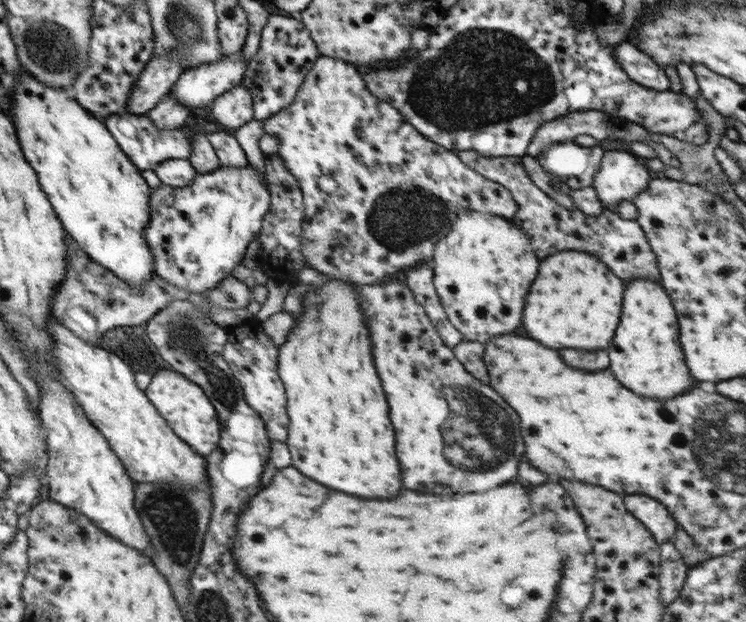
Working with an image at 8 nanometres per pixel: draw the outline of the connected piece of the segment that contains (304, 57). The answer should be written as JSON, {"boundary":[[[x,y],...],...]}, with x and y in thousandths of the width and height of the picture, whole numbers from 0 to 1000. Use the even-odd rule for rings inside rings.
{"boundary":[[[362,24],[359,35],[351,47],[346,80],[335,95],[322,137],[338,150],[340,191],[355,195],[365,185],[374,182],[379,174],[386,174],[394,164],[399,145],[405,140],[409,122],[430,88],[432,85],[420,66],[416,50],[405,39],[405,32],[398,24],[390,27]]]}

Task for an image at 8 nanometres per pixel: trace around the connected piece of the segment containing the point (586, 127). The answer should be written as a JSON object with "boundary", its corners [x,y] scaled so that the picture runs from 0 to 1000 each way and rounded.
{"boundary":[[[800,177],[763,182],[731,198],[727,198],[717,222],[709,232],[706,248],[720,252],[739,232],[768,227],[772,219],[787,215],[807,227],[819,220],[822,201],[818,183]]]}

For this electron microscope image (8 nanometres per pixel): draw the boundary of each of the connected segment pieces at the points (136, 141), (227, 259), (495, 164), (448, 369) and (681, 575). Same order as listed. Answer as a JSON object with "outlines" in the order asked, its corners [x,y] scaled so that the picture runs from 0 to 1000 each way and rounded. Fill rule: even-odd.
{"outlines":[[[[177,182],[153,183],[142,195],[146,207],[157,220],[162,236],[173,246],[178,259],[190,273],[205,273],[209,277],[210,267],[221,257],[232,254],[257,254],[261,235],[259,225],[264,219],[265,203],[255,206],[255,203],[239,204],[237,207],[218,207],[212,198],[198,185],[184,185]]],[[[336,262],[327,270],[295,267],[279,280],[267,278],[261,293],[249,302],[233,302],[217,294],[214,302],[205,304],[205,350],[197,370],[200,391],[210,412],[210,442],[249,466],[260,481],[292,461],[326,420],[330,395],[349,376],[363,325],[365,310],[355,283],[350,281],[349,270]]],[[[634,241],[613,243],[618,257],[633,273],[654,289],[666,293],[684,307],[693,331],[688,354],[700,363],[710,379],[716,379],[716,392],[721,392],[721,412],[737,412],[751,402],[780,402],[796,412],[810,424],[818,424],[834,450],[871,450],[886,453],[885,426],[881,410],[866,379],[865,368],[854,354],[832,350],[828,342],[810,336],[802,347],[782,342],[779,338],[764,338],[748,328],[735,310],[720,301],[718,291],[709,283],[700,251],[649,251]]],[[[528,447],[525,452],[511,453],[509,458],[483,458],[475,463],[479,469],[480,486],[484,489],[485,505],[489,505],[489,516],[496,532],[496,547],[499,547],[500,577],[504,587],[504,595],[509,601],[517,640],[520,640],[520,653],[523,653],[523,675],[525,685],[531,691],[531,730],[534,730],[534,743],[536,743],[536,756],[539,756],[539,772],[544,772],[544,785],[547,788],[560,788],[560,791],[587,791],[587,794],[603,794],[603,791],[649,791],[654,785],[670,781],[676,775],[684,775],[692,759],[694,759],[694,746],[702,733],[702,707],[697,704],[697,672],[692,669],[692,661],[682,653],[681,646],[676,641],[672,632],[666,632],[655,617],[649,613],[641,611],[633,600],[623,592],[611,574],[611,568],[602,555],[597,553],[592,547],[591,537],[586,532],[586,526],[579,519],[571,505],[570,492],[566,492],[559,484],[559,479],[550,466],[548,460],[542,453],[540,447],[534,450]],[[657,743],[665,743],[665,749],[670,752],[660,752],[660,756],[649,756],[649,759],[627,759],[627,756],[646,756],[654,752]]],[[[899,870],[886,876],[887,918],[885,926],[886,958],[891,971],[898,971],[912,958],[925,910],[914,889]]]]}

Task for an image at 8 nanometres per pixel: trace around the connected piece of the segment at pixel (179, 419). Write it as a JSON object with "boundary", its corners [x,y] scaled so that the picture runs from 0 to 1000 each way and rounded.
{"boundary":[[[223,595],[223,598],[214,598],[206,608],[206,617],[200,621],[197,627],[200,638],[212,653],[212,659],[223,669],[223,675],[228,675],[228,685],[256,719],[260,719],[275,735],[291,720],[292,709],[295,707],[295,677],[292,677],[292,666],[290,666],[287,653],[279,643],[279,637],[271,630],[268,617],[260,617],[257,611],[252,611],[241,598]]]}

